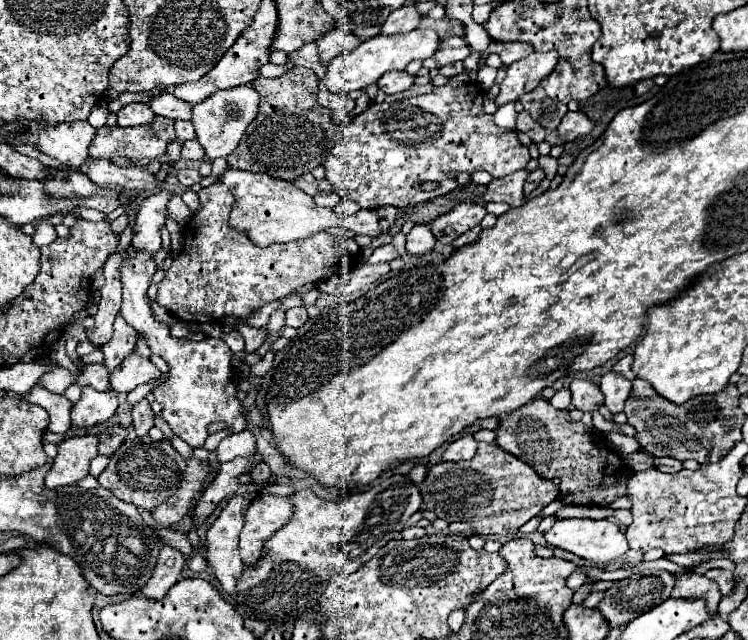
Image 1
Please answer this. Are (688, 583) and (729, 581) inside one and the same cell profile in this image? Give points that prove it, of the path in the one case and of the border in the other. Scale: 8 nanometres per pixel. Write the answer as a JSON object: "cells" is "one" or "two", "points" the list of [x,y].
{"cells":"two","points":[[705,575],[707,578],[709,578],[709,580],[716,582],[716,585],[719,587],[722,596]]}

